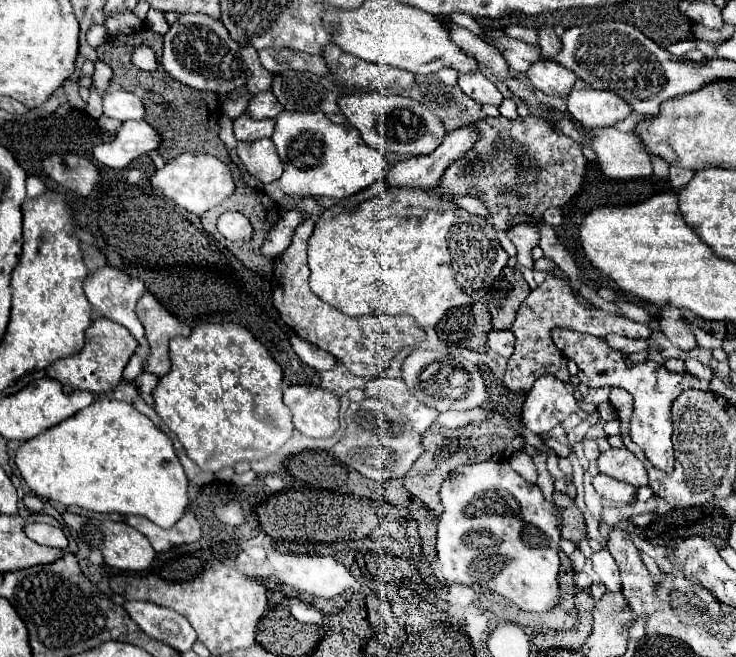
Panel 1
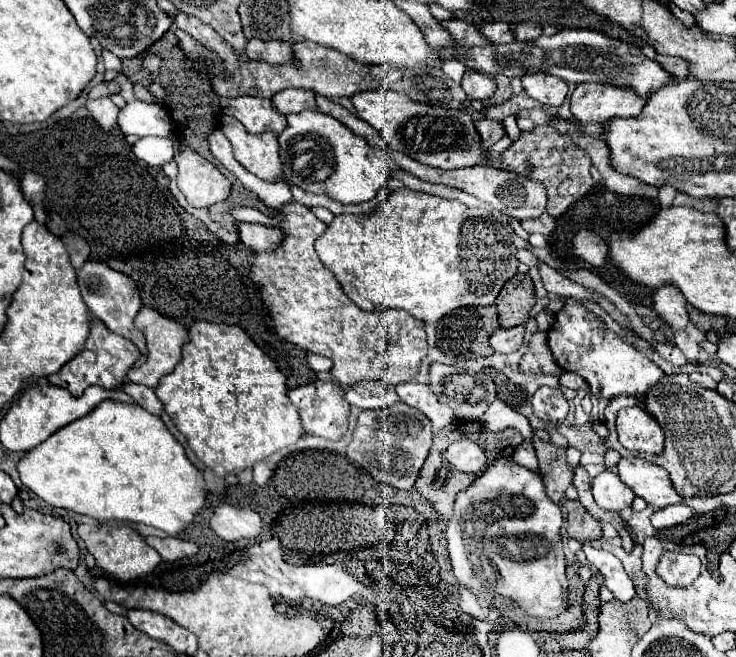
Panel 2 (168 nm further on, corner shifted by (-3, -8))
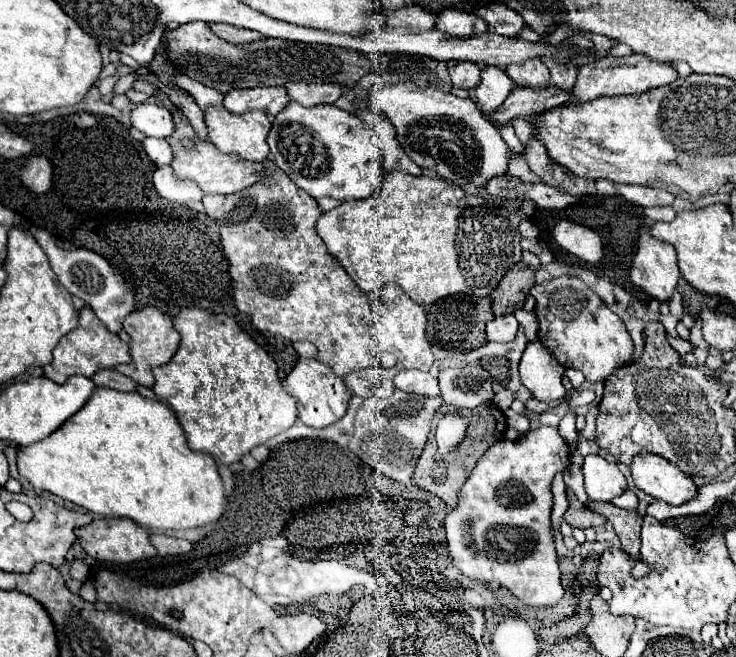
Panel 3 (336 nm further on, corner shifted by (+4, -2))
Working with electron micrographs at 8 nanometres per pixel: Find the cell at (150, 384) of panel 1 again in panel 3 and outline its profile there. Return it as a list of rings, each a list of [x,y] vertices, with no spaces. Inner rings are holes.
[[[103,369],[99,373],[93,375],[93,383],[97,383],[97,387],[107,387],[107,389],[115,389],[115,391],[137,391],[137,383],[133,379],[129,379],[127,375],[121,375],[115,369]]]

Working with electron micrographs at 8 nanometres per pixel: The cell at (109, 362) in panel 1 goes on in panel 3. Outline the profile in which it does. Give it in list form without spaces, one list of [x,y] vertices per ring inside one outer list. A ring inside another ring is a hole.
[[[83,307],[79,311],[79,327],[69,331],[69,335],[65,335],[59,341],[59,345],[53,349],[53,361],[49,365],[45,365],[43,371],[45,371],[45,377],[49,377],[61,385],[71,375],[93,377],[101,369],[113,369],[117,365],[129,363],[129,361],[131,361],[129,345],[123,343],[119,339],[119,335],[107,331],[107,327],[103,327],[103,323],[97,319],[97,315],[89,307]]]

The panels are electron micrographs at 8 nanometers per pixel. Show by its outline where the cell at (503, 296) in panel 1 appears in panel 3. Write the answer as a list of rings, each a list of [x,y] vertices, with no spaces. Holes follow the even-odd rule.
[[[525,263],[513,265],[503,275],[497,289],[491,293],[495,317],[509,315],[509,313],[515,313],[517,309],[521,309],[531,287],[535,285],[533,279],[535,279],[535,273]]]

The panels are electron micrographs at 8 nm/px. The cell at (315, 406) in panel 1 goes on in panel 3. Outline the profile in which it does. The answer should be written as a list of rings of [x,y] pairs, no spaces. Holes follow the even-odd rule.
[[[299,359],[295,369],[287,375],[283,385],[285,385],[285,391],[297,399],[299,419],[309,427],[315,427],[315,429],[329,427],[335,421],[339,421],[347,411],[347,403],[349,403],[351,393],[347,391],[343,379],[337,377],[331,371],[331,367],[323,365],[317,359]]]

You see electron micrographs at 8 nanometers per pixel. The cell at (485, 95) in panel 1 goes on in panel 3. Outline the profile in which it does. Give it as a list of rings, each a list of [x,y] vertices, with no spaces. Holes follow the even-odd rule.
[[[457,63],[449,69],[449,75],[453,85],[461,89],[473,89],[481,83],[481,67],[475,63]]]

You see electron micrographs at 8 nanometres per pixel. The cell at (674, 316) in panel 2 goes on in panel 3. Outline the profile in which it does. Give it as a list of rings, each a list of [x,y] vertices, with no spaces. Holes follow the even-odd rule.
[[[649,223],[643,227],[639,237],[639,253],[633,259],[629,273],[631,281],[647,291],[657,301],[671,301],[677,281],[679,267],[675,263],[675,249],[649,235]]]

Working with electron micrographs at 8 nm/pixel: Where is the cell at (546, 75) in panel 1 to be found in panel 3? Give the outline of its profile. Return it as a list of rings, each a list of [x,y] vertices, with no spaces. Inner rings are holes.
[[[531,59],[531,63],[523,63],[523,65],[511,65],[505,71],[519,87],[539,89],[539,87],[547,87],[551,81],[547,65],[539,59]]]

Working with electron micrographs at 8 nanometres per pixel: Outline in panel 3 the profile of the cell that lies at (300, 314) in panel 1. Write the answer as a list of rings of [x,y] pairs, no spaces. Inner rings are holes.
[[[265,161],[265,167],[267,167],[267,173],[263,175],[263,179],[259,179],[259,183],[239,191],[239,193],[233,193],[233,195],[205,195],[203,197],[203,205],[205,205],[205,213],[213,219],[223,219],[221,221],[221,239],[223,239],[223,249],[225,249],[225,255],[229,259],[229,273],[233,277],[233,295],[235,295],[235,305],[241,313],[247,313],[251,315],[251,321],[253,325],[261,331],[261,333],[271,333],[271,335],[279,335],[279,337],[285,337],[289,341],[311,341],[317,349],[319,349],[319,361],[325,363],[327,367],[331,367],[329,363],[333,361],[335,365],[345,365],[349,367],[351,371],[359,371],[359,369],[369,369],[369,367],[381,367],[387,379],[393,381],[395,375],[403,369],[421,369],[421,371],[429,371],[431,363],[433,363],[433,353],[429,349],[429,341],[425,337],[425,327],[427,327],[427,317],[425,317],[425,311],[421,305],[417,305],[415,301],[411,301],[407,295],[403,295],[403,291],[399,291],[399,287],[383,287],[383,293],[381,297],[371,297],[371,293],[361,293],[353,279],[347,277],[347,273],[343,271],[343,267],[339,267],[339,263],[335,263],[335,259],[327,253],[323,241],[319,239],[319,235],[315,233],[315,221],[319,219],[321,215],[321,209],[317,205],[317,201],[307,195],[303,189],[295,187],[295,183],[291,183],[291,179],[279,169],[275,167],[273,161]]]

